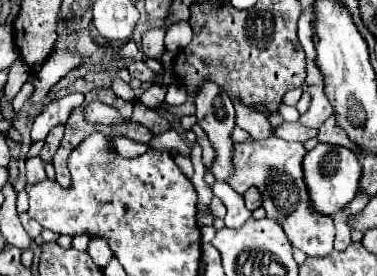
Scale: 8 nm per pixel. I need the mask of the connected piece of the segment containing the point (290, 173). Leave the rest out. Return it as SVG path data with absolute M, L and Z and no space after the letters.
M276 137L254 143L236 143L232 157L234 175L228 179L228 183L236 193L244 193L248 187L256 185L262 193L262 207L266 209L266 215L284 227L290 243L308 257L324 257L334 245L334 221L332 217L318 215L310 209L300 167L304 155L306 149L302 143L288 143Z

